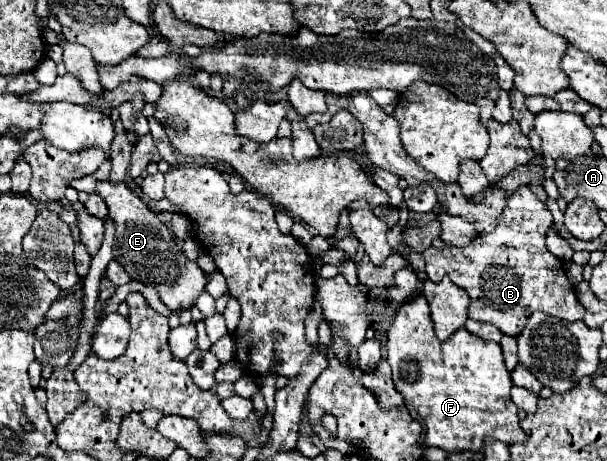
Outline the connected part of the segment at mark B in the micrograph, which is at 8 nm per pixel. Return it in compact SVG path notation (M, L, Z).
M520 186L510 198L508 204L502 212L502 218L496 226L494 232L490 234L478 234L468 246L458 248L458 246L444 246L442 250L436 248L426 248L424 250L424 260L426 260L426 274L432 282L440 282L444 274L450 276L454 284L464 288L470 294L470 306L468 306L468 316L478 322L494 324L500 332L508 336L518 336L520 330L526 326L526 318L534 310L544 310L550 316L562 318L562 320L582 320L584 318L584 306L576 298L576 288L568 280L564 272L564 262L554 256L546 248L546 230L552 224L552 214L544 206L542 200L536 198L534 192L530 192L528 186Z

